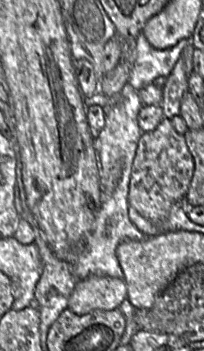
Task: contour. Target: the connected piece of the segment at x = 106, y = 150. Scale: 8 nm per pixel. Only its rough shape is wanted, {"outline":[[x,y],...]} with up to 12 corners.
{"outline":[[128,82],[94,139],[101,205],[75,261],[77,280],[124,279],[116,256],[143,240],[128,214],[142,103]]}

